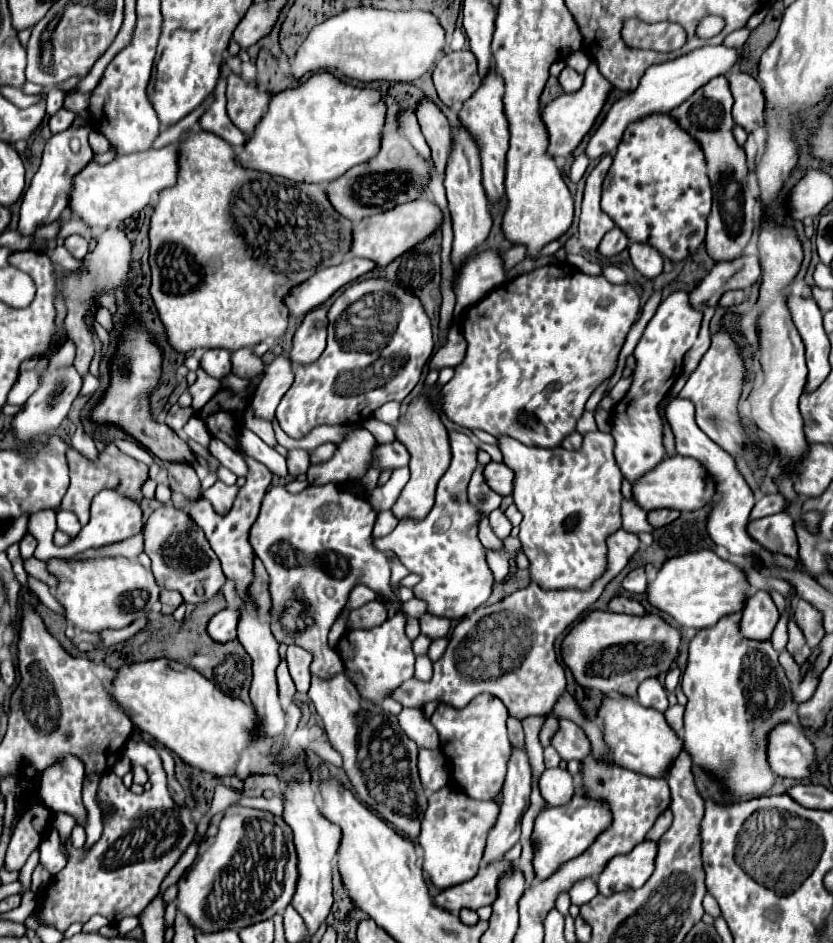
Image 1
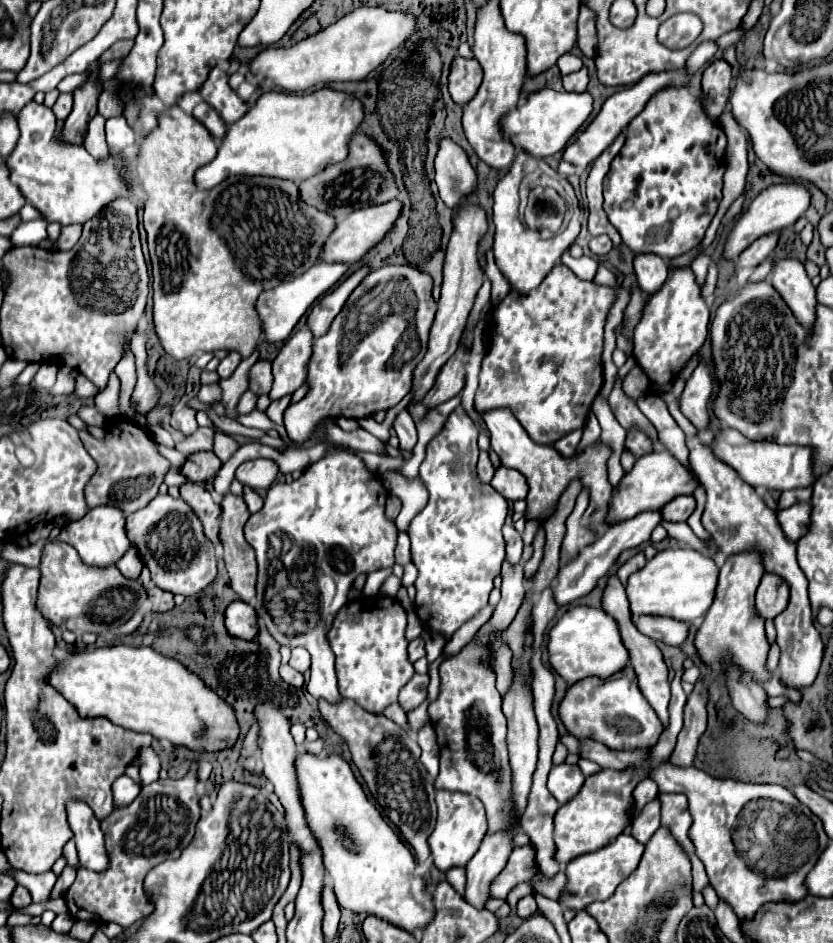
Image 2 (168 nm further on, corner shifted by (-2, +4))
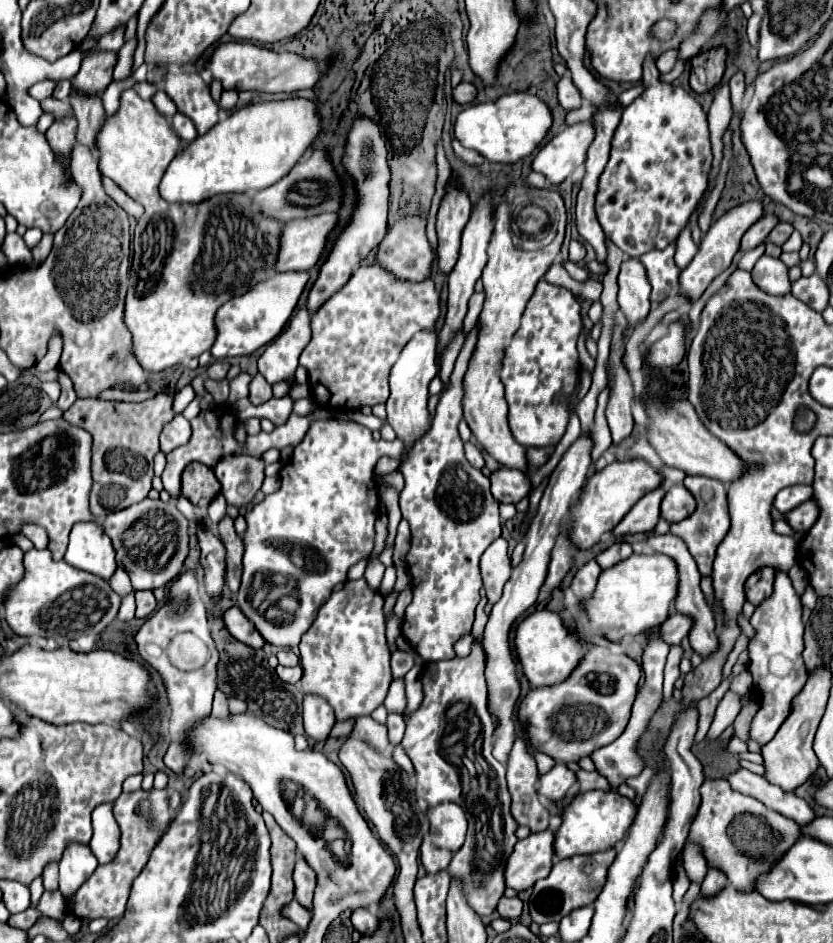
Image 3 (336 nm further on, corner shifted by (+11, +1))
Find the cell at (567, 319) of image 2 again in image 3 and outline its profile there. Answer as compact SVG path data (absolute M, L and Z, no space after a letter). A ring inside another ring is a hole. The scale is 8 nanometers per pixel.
M541 279L535 287L533 297L527 303L527 309L521 319L521 327L505 347L505 355L501 361L501 383L505 385L505 399L509 403L509 427L515 441L525 447L557 445L567 429L569 397L577 389L579 375L581 375L577 339L583 325L581 325L579 311L581 307L569 289Z

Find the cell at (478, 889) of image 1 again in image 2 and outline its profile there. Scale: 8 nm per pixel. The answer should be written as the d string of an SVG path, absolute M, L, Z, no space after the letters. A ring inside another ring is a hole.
M532 844L528 846L520 846L514 848L506 868L500 872L500 876L492 882L490 888L490 896L492 898L502 898L506 900L508 892L520 884L520 882L530 882L536 874L540 872L538 864L536 864L536 848Z

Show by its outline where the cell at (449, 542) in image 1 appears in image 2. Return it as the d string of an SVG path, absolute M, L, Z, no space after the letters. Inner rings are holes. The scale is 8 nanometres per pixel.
M458 406L442 426L442 430L428 442L426 456L420 464L420 480L426 486L430 500L426 508L412 520L410 524L410 540L412 540L412 562L418 568L416 580L416 612L424 626L424 630L440 634L446 642L452 634L476 616L486 604L488 596L494 588L494 578L500 574L500 566L504 562L504 538L502 526L508 514L508 500L492 490L490 484L484 484L476 478L476 460L478 460L478 428L474 420L466 414L462 406Z

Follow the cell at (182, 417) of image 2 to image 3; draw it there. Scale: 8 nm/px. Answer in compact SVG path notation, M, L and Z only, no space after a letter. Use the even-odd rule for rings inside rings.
M175 415L161 431L161 451L169 453L175 447L181 447L191 437L191 425L183 415Z

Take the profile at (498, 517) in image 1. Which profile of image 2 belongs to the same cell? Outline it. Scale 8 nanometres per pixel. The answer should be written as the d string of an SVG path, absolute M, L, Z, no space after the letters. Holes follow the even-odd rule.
M504 526L504 540L506 540L506 560L510 564L518 564L522 556L522 536L514 526Z

